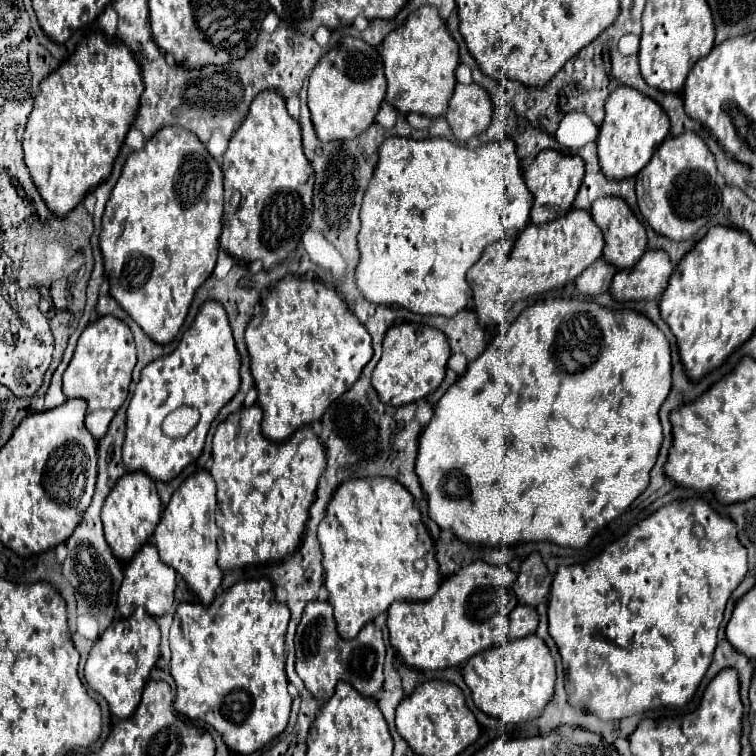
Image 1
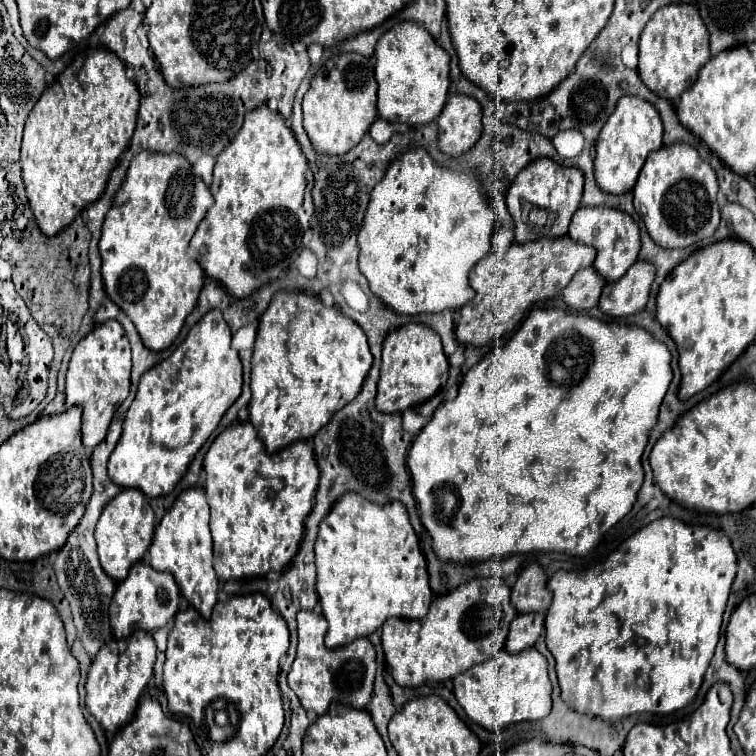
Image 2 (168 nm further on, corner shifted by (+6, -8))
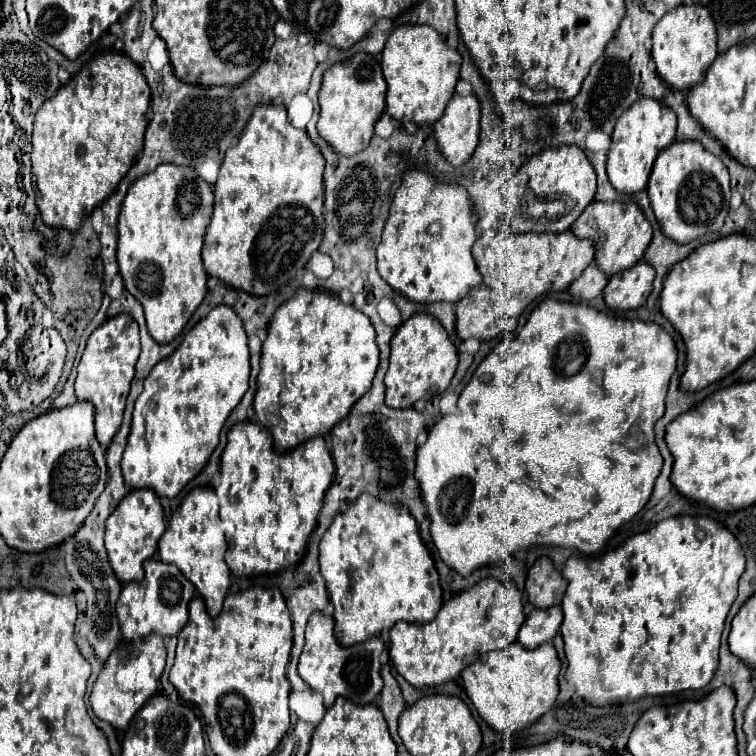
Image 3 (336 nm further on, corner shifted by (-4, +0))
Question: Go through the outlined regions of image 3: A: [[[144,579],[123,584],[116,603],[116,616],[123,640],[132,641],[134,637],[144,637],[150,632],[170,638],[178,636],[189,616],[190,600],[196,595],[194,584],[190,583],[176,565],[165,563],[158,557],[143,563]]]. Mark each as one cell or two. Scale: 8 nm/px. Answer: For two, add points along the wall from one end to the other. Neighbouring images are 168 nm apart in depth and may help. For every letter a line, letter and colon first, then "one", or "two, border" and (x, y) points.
A: one

